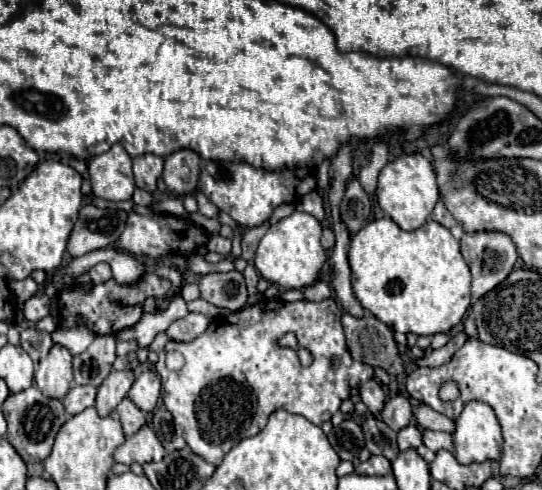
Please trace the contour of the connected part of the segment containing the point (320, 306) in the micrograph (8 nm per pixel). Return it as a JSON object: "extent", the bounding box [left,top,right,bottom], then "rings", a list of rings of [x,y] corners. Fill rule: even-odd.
{"extent":[155,298,373,466],"rings":[[[265,298],[249,308],[211,320],[209,328],[193,342],[187,342],[187,344],[173,342],[171,346],[185,356],[185,366],[179,372],[167,370],[165,350],[159,352],[159,362],[155,364],[155,370],[161,374],[161,386],[165,390],[163,402],[167,410],[173,414],[173,422],[183,428],[187,446],[215,466],[221,464],[225,454],[237,442],[261,432],[271,412],[287,410],[291,414],[301,414],[309,422],[321,426],[325,420],[331,420],[331,416],[339,410],[341,402],[349,398],[349,390],[353,386],[373,378],[371,366],[351,358],[345,344],[343,326],[341,326],[341,312],[333,298],[327,298],[323,302],[309,302],[309,300],[283,302],[279,298],[271,298],[271,300]],[[287,332],[293,332],[297,336],[299,348],[305,348],[311,352],[313,362],[309,366],[303,366],[299,362],[297,350],[279,346],[279,338],[285,336]],[[333,358],[339,360],[337,382],[335,382],[335,370],[331,364]]]}

